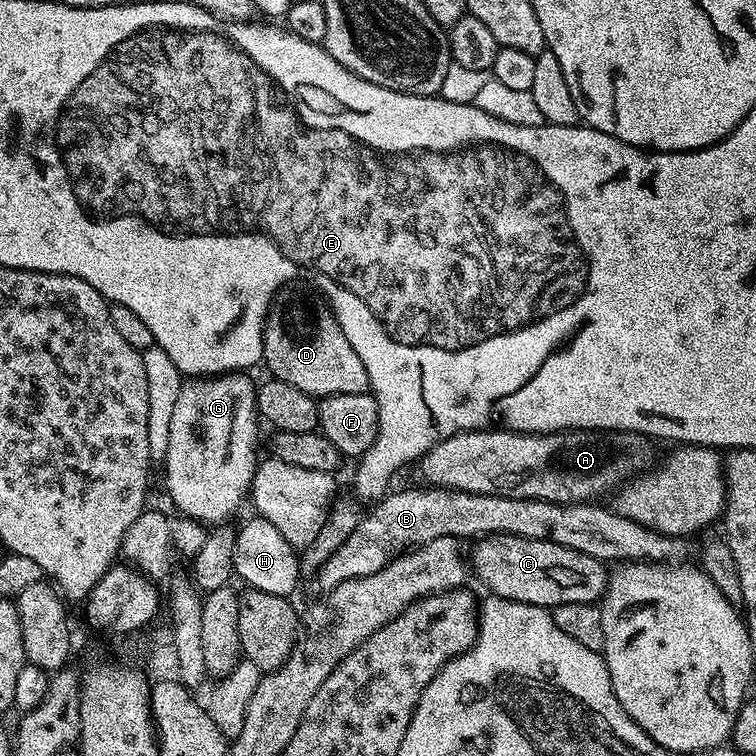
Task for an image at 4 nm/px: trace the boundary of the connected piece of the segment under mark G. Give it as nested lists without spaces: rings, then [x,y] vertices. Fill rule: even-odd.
[[[226,372],[222,376],[192,378],[181,387],[174,415],[170,421],[170,442],[162,461],[168,496],[184,516],[201,520],[207,526],[219,526],[231,521],[236,507],[245,503],[258,467],[256,460],[257,385],[244,372]]]

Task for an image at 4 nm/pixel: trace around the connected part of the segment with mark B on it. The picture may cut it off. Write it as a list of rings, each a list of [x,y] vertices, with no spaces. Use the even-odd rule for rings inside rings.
[[[419,487],[408,488],[405,492],[393,491],[373,507],[376,509],[369,516],[361,515],[342,546],[330,554],[315,573],[317,586],[331,590],[342,586],[342,582],[347,580],[378,574],[378,570],[413,546],[443,536],[534,538],[590,554],[590,558],[605,562],[668,562],[673,559],[674,540],[671,537],[618,515],[611,507],[600,508],[604,506],[596,502],[555,504],[526,498],[455,492],[449,488]]]

